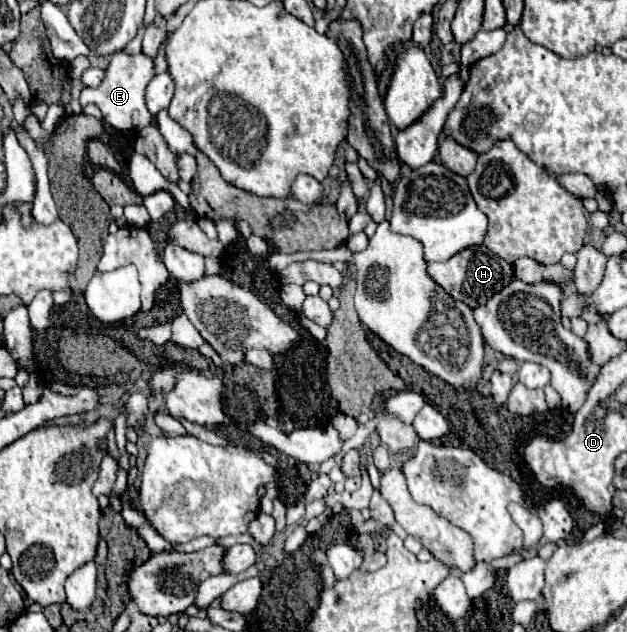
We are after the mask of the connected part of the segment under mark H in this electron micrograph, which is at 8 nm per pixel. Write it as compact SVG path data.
M485 245L467 247L465 251L459 251L457 255L441 263L429 263L427 271L429 271L429 277L437 281L453 299L463 301L471 309L483 305L489 297L493 297L497 291L501 291L513 281L513 267L505 263L499 255L489 251Z

